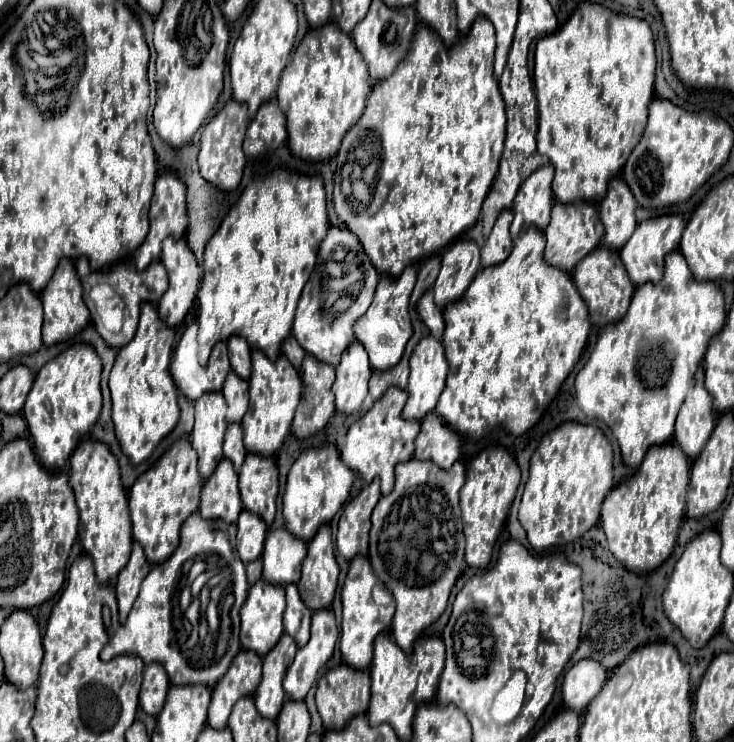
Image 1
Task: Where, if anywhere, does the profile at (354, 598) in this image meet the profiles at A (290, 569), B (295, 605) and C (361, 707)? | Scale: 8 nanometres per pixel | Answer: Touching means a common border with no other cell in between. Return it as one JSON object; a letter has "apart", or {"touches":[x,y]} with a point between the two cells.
{"A":"apart","B":"apart","C":{"touches":[354,668]}}

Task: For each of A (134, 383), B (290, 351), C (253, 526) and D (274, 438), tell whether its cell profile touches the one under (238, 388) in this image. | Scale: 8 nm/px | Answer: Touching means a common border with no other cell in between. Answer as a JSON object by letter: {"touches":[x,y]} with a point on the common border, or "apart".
{"A":"apart","B":"apart","C":"apart","D":{"touches":[248,402]}}

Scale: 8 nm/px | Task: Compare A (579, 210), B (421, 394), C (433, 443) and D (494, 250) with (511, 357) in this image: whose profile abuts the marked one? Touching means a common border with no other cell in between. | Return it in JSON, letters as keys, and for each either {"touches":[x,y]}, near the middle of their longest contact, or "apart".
{"A":{"touches":[548,262]},"B":{"touches":[447,373]},"C":{"touches":[448,425]},"D":{"touches":[504,260]}}

